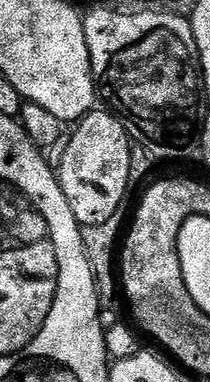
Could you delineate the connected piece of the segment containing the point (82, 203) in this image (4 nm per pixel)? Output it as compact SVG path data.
M93 109L75 124L74 130L68 135L66 157L62 157L58 168L58 178L62 193L66 193L66 201L70 201L70 209L80 222L81 228L106 225L106 221L117 218L121 213L120 206L128 195L128 182L132 179L133 144L123 122L111 110Z

